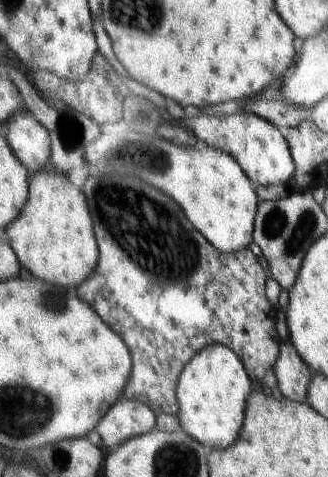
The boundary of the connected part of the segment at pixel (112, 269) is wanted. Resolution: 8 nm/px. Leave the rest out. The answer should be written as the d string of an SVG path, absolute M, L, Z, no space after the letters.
M93 167L85 172L83 176L84 186L83 193L89 205L89 213L93 219L93 229L95 229L95 239L99 250L99 259L93 273L89 275L88 279L79 284L76 293L79 294L84 302L88 302L90 306L104 321L120 336L123 338L125 345L132 354L132 375L125 388L125 398L143 402L153 409L157 415L173 415L178 417L180 406L176 389L179 387L180 373L191 358L200 350L207 347L209 344L223 344L235 353L241 353L241 357L245 357L245 365L249 365L249 373L253 373L253 379L261 383L261 379L265 377L265 373L269 369L273 369L273 363L279 355L279 335L275 329L275 321L273 317L269 317L271 305L265 297L265 273L261 269L261 265L257 263L255 255L249 249L240 249L239 252L225 253L217 251L216 246L212 244L205 236L197 230L188 217L185 215L184 210L173 201L166 193L155 191L153 187L141 183L137 177L121 177L121 179L93 179Z

